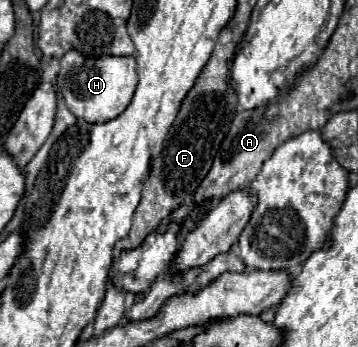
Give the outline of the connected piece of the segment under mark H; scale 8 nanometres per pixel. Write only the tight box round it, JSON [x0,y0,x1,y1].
[58,51,136,123]

